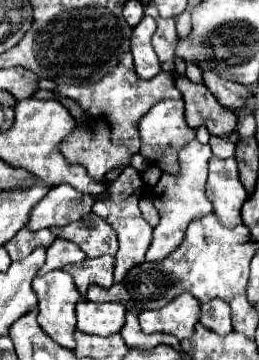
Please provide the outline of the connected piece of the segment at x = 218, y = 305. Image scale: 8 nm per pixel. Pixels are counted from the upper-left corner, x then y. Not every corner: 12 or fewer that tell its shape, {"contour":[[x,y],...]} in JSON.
{"contour":[[202,303],[200,323],[218,335],[232,331],[230,305]]}

